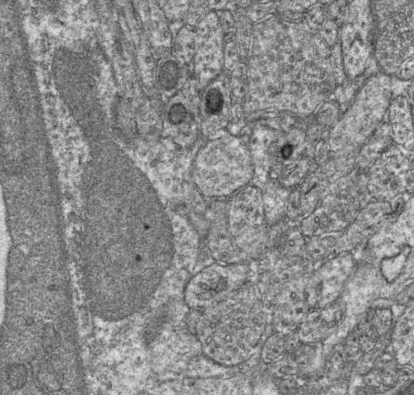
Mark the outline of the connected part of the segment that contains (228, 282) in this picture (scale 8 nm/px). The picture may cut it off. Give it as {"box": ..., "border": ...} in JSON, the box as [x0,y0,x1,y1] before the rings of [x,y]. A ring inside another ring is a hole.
{"box":[184,261,255,310],"border":[[[211,261],[189,280],[184,293],[189,309],[202,310],[225,299],[248,281],[255,281],[254,263],[223,264]]]}

